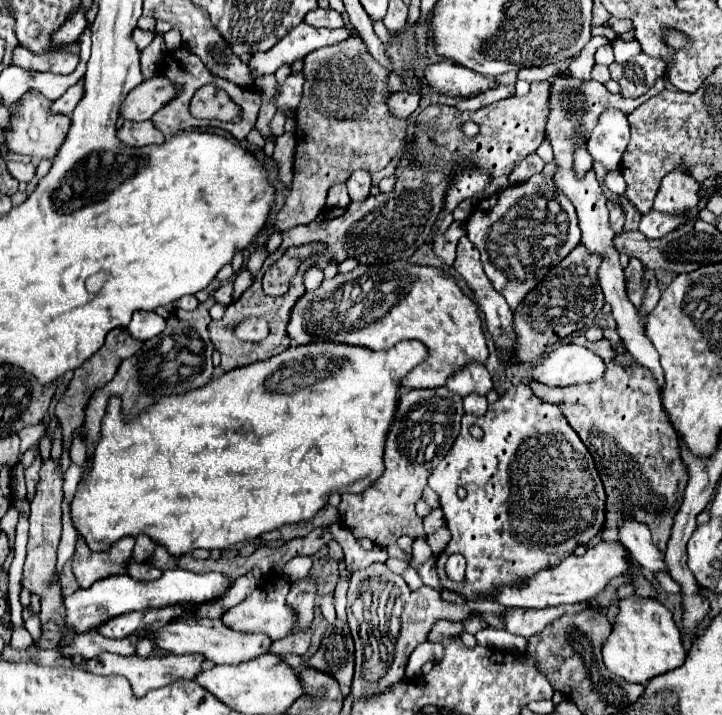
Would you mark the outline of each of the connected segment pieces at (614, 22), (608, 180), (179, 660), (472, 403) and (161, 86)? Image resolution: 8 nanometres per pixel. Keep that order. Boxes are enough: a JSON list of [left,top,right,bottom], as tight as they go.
[[607,16,634,35],[602,172,626,196],[84,654,204,698],[464,394,488,416],[120,76,174,122]]

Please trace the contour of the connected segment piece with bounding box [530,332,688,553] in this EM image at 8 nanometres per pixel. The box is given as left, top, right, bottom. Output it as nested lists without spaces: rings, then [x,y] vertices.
[[[582,332],[574,334],[570,338],[572,344],[580,344],[592,352],[598,352],[598,356],[604,360],[606,370],[600,380],[594,380],[592,384],[576,384],[576,386],[566,386],[566,388],[550,388],[538,382],[530,382],[530,388],[534,394],[542,400],[548,400],[550,404],[556,404],[562,414],[566,416],[568,424],[576,430],[580,440],[586,444],[588,452],[594,458],[594,464],[598,468],[598,474],[604,482],[606,490],[606,522],[602,528],[602,540],[604,542],[618,542],[618,528],[620,520],[630,518],[636,522],[642,522],[650,528],[654,544],[665,553],[672,530],[674,516],[682,504],[684,488],[688,484],[688,470],[686,464],[680,458],[680,446],[674,430],[670,428],[670,422],[662,410],[660,404],[660,386],[656,384],[656,378],[652,372],[638,362],[632,362],[630,366],[620,366],[616,364],[616,350],[608,340],[598,340],[598,342],[588,342]]]

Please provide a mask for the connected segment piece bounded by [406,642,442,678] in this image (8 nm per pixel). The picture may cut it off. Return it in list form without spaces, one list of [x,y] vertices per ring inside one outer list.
[[[424,642],[420,644],[420,648],[416,648],[408,660],[408,666],[406,666],[406,676],[412,678],[412,676],[418,676],[420,674],[420,668],[424,662],[438,662],[442,658],[442,646],[440,644],[434,644],[434,642]]]

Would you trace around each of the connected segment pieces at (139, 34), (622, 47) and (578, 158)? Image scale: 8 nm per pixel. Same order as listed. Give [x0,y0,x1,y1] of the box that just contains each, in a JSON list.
[[132,28,156,50],[612,38,642,62],[574,144,592,178]]

